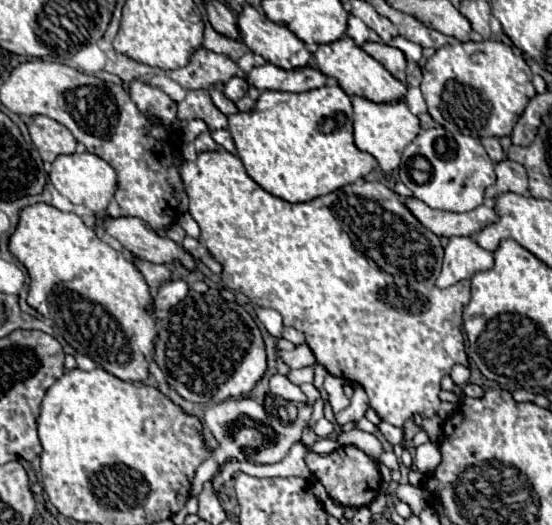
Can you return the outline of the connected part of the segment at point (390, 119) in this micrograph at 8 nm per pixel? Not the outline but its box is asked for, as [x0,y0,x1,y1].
[352,98,420,172]

